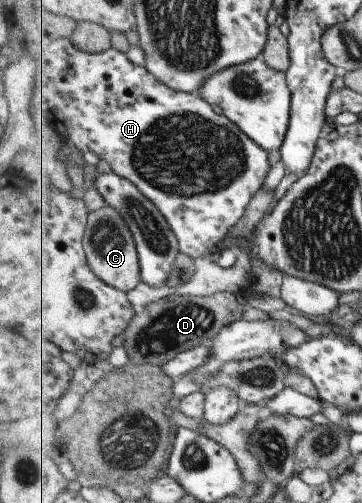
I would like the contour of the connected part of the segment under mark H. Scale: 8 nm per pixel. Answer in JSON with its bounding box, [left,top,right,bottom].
[28,38,271,258]

